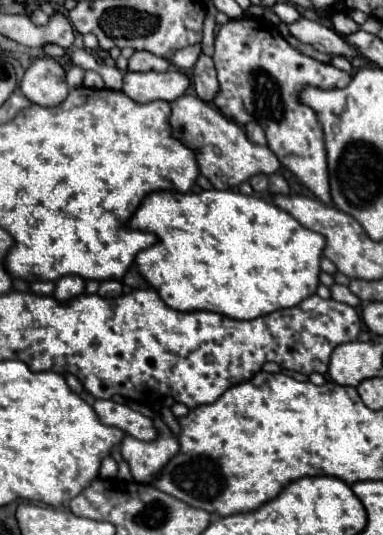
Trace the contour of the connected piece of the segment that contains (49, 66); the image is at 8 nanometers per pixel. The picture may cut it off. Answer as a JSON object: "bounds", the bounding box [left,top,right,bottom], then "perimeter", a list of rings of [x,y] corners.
{"bounds":[20,58,70,108],"perimeter":[[[42,58],[34,60],[24,72],[20,90],[32,104],[52,108],[66,100],[70,88],[66,84],[64,68],[52,58]]]}

